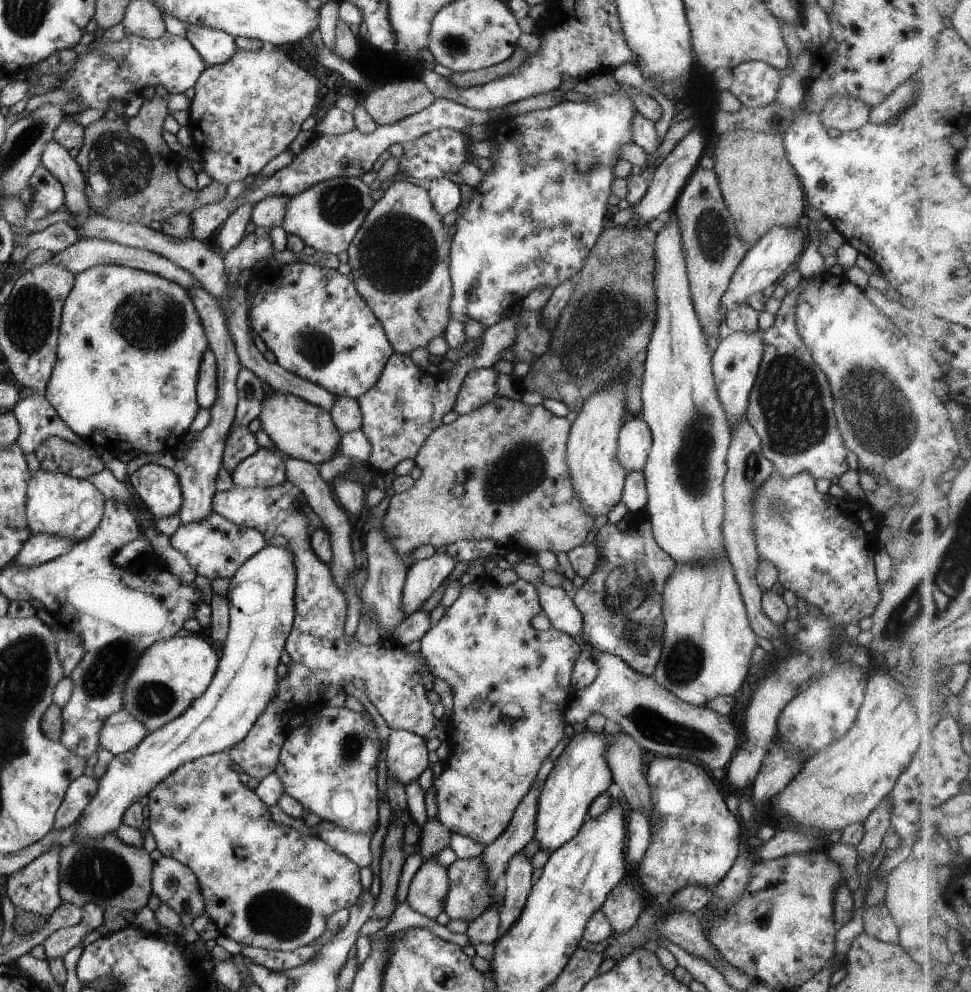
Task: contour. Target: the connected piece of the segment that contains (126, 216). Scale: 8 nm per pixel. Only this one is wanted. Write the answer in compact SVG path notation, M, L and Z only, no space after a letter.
M155 93L148 99L143 98L137 114L133 117L124 116L110 121L100 117L84 128L84 139L77 148L78 153L74 159L86 182L84 193L88 198L87 206L95 215L122 223L135 222L142 227L147 227L152 220L162 223L174 214L189 214L198 206L224 199L226 186L223 183L211 181L207 186L192 191L181 185L177 179L176 166L181 162L181 158L169 150L161 137L163 119L168 115L166 102L167 99Z

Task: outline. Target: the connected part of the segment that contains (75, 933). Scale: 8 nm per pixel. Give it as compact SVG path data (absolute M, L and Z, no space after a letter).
M77 923L49 933L41 944L46 958L51 960L53 958L62 959L63 955L69 952L77 943L80 943L91 930L82 923Z

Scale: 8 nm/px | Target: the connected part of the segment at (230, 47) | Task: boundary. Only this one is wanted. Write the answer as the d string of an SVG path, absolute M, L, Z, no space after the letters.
M186 25L185 28L185 38L207 67L228 61L237 50L234 36L224 30L201 25Z

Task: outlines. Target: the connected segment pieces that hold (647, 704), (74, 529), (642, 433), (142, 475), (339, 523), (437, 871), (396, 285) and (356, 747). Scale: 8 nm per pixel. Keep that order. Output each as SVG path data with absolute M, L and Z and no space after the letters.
M582 640L582 644L579 646L590 650L589 654L597 662L599 671L589 686L574 692L567 702L564 710L564 719L567 721L567 725L572 726L574 722L585 722L591 712L599 712L611 722L619 724L621 731L627 733L641 748L645 748L647 752L653 752L654 755L691 760L701 764L709 772L714 768L725 768L727 766L732 754L738 747L739 740L741 740L740 728L733 724L737 718L729 720L727 716L721 716L710 708L679 700L674 694L658 685L651 676L646 677L635 672L618 656L608 655L593 649L585 640Z
M39 469L29 477L25 493L24 513L31 533L69 537L84 541L97 526L104 512L104 496L87 479L76 479L59 472Z
M638 415L624 422L618 432L616 457L626 472L641 471L646 461L652 436L646 422Z
M144 463L127 477L153 521L179 510L181 487L171 469L156 463Z
M284 458L284 473L286 481L296 486L301 494L304 496L305 504L314 512L319 520L320 524L323 524L324 528L329 532L330 547L331 547L331 558L328 562L328 567L336 582L336 585L342 590L345 586L345 582L349 578L349 574L355 570L355 562L351 555L351 543L350 543L350 532L351 526L347 520L346 512L333 500L333 494L331 494L331 487L319 477L318 467L314 464L299 460Z
M434 856L426 858L418 867L405 899L415 912L431 920L444 910L444 900L448 891L447 867L437 863Z
M403 179L391 183L371 205L347 247L349 276L358 295L381 323L393 353L409 355L415 348L426 348L432 338L443 336L450 321L452 286L447 266L450 238L448 228L441 223L442 217L433 209L426 190Z
M323 705L301 726L288 731L282 744L277 766L273 773L281 779L284 793L294 798L309 813L316 814L323 821L329 821L339 828L353 833L375 832L377 828L377 788L375 787L375 763L382 750L371 717L350 711L343 707Z

